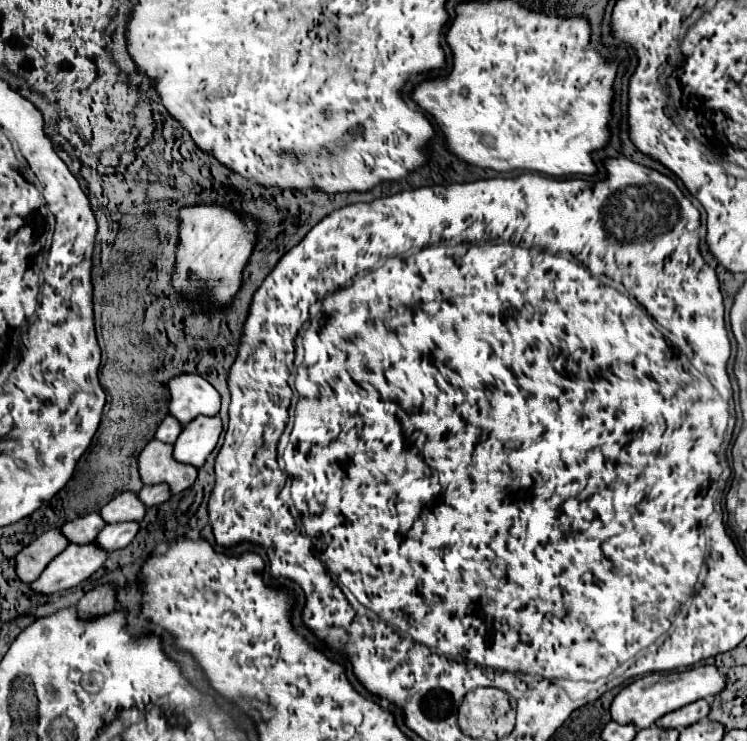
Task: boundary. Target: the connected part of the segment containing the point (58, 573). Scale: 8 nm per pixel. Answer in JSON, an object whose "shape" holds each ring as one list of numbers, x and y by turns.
{"shape":[[73,543,47,565,41,577,31,583,31,589,43,595,51,595,61,589,71,589,87,577,91,577,105,563,107,555,109,553,101,549,97,543]]}

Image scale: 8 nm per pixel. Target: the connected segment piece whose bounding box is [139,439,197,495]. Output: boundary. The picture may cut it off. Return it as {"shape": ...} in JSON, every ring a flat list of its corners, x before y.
{"shape":[[149,441,145,449,139,453,139,473,145,485,167,483,171,493,181,493,191,487,197,479,197,469,193,465,185,465,173,459,173,445,163,441]]}

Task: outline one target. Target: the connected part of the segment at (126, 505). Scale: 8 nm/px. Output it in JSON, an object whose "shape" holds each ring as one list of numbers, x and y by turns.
{"shape":[[127,491,119,493,101,509,101,517,107,523,119,523,119,521,141,521,145,517,147,507,141,503,137,493]]}

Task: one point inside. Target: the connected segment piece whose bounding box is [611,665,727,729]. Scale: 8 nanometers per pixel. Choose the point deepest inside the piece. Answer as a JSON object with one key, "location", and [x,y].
{"location":[642,702]}

